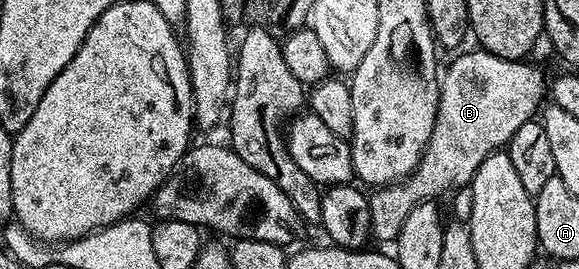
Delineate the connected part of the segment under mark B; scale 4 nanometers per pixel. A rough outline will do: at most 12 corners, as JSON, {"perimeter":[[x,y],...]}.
{"perimeter":[[486,49],[439,79],[415,170],[371,191],[395,241],[420,202],[467,187],[537,117],[546,78]]}

